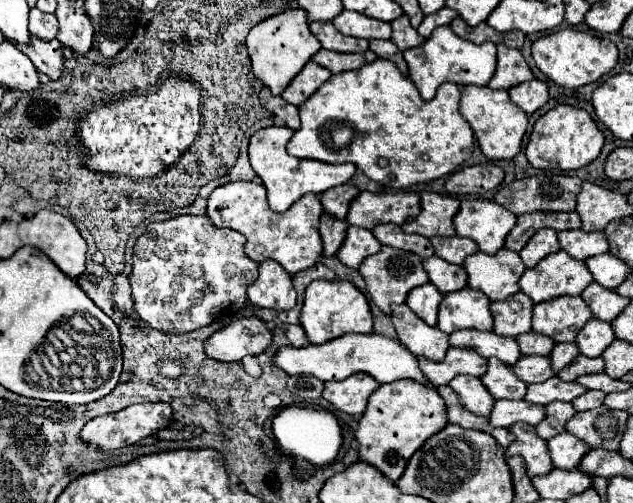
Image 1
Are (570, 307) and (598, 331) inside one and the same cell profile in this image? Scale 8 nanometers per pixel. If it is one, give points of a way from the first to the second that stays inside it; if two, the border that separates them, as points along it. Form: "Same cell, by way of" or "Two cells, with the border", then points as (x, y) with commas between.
Two cells, with the border (576, 343), (577, 334), (581, 331), (581, 328), (583, 328), (583, 326), (592, 317)

